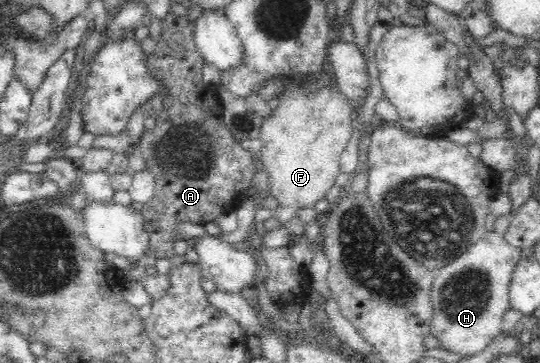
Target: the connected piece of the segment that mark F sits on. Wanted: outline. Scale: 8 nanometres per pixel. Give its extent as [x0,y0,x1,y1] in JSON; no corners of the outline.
[259,76,355,225]

